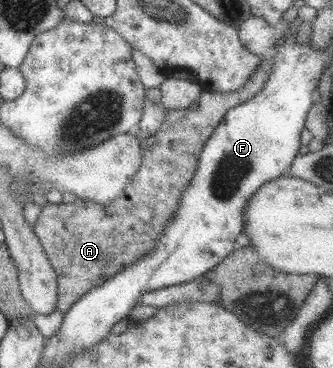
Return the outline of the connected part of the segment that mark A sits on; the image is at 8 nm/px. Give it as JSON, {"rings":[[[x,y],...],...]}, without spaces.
{"rings":[[[272,57],[261,58],[246,84],[234,92],[202,90],[197,109],[166,109],[158,130],[140,141],[142,162],[120,196],[111,203],[98,204],[76,198],[72,203],[46,203],[41,207],[32,232],[43,247],[57,281],[56,310],[66,313],[83,294],[137,262],[147,254],[164,225],[176,213],[180,195],[190,184],[199,164],[200,151],[229,108],[254,96],[272,71]]]}

